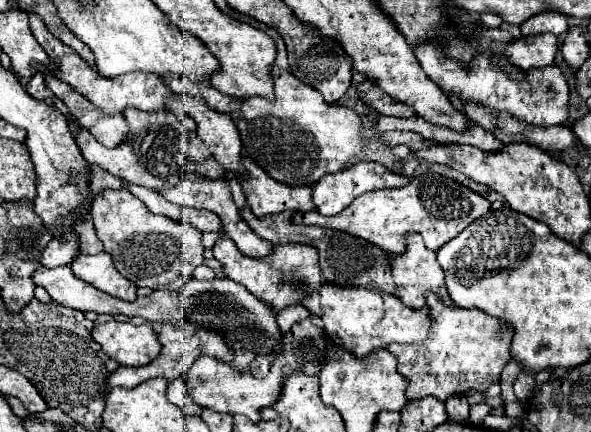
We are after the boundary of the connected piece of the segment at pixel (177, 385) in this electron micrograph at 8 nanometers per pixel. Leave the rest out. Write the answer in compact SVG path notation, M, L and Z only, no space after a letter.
M180 375L180 379L174 379L170 385L168 385L168 401L176 403L180 407L180 411L184 415L200 415L200 407L196 403L192 403L186 387L184 387L184 375Z

